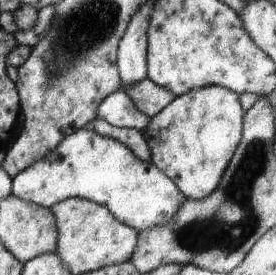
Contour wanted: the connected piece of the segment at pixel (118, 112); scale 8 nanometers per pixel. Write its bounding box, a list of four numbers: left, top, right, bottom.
[95,90,151,132]

